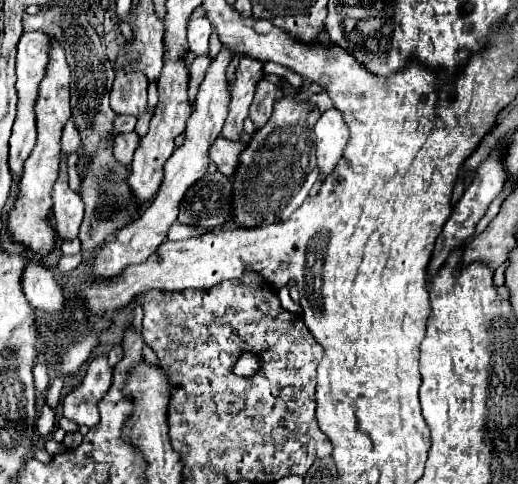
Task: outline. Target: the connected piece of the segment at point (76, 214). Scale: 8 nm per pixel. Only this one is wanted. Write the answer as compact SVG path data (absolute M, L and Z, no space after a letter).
M61 155L59 179L53 189L53 219L55 231L61 239L75 239L83 221L83 201L79 193L69 189L67 183L67 155Z

